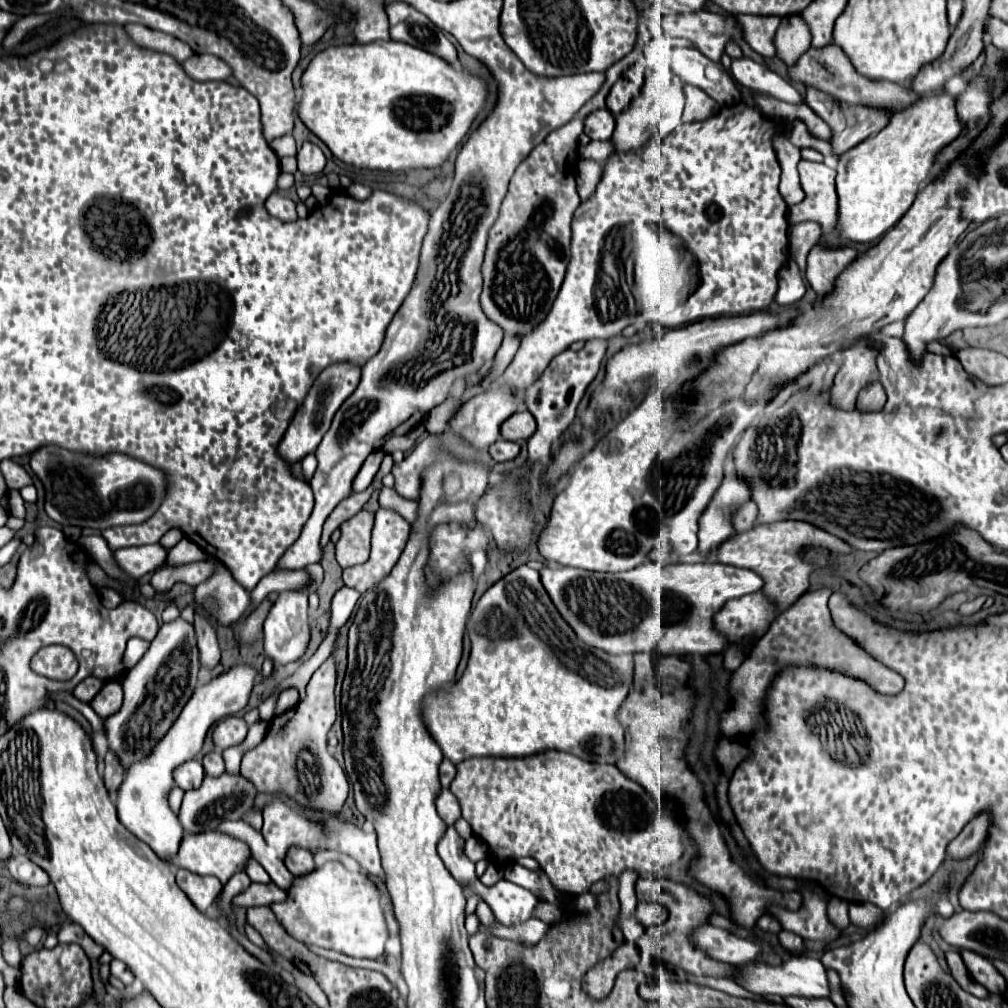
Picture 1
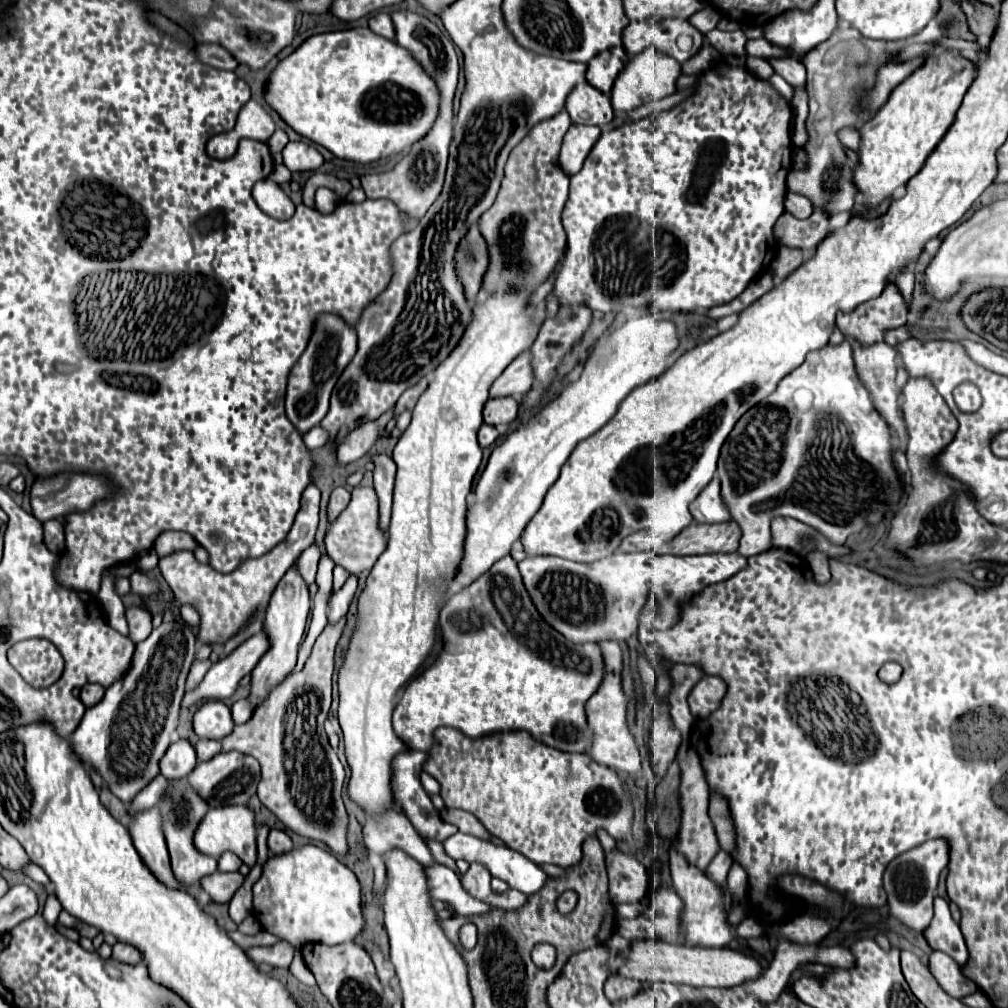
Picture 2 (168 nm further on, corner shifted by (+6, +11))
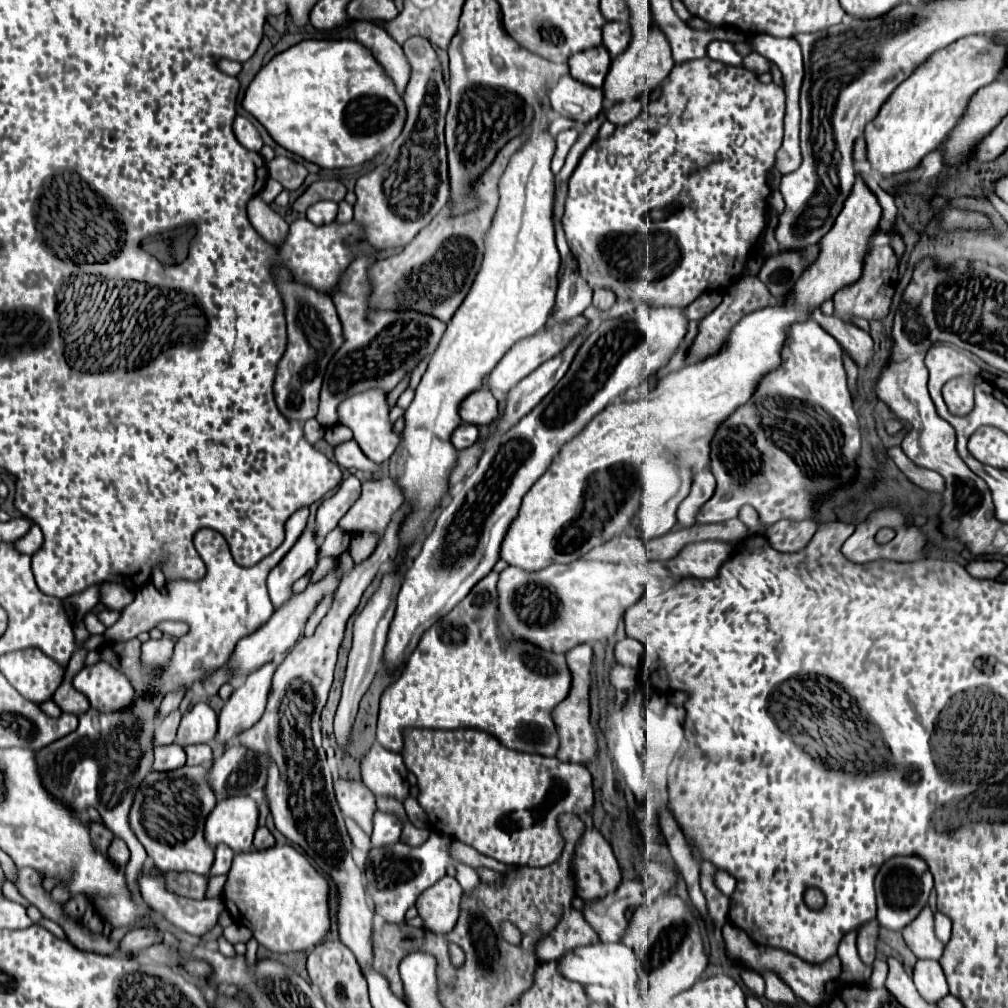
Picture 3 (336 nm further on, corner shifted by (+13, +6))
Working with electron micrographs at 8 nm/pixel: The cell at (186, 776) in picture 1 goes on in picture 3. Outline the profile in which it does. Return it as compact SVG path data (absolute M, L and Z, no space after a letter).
M176 744L168 746L156 746L154 748L154 766L152 770L156 772L166 772L166 770L176 770L186 764L186 752L184 748Z

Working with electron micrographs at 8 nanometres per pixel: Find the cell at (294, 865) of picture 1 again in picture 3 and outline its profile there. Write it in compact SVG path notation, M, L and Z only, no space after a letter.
M258 828L256 830L256 834L254 834L254 848L256 850L268 850L274 844L276 844L274 836L268 832L268 828Z

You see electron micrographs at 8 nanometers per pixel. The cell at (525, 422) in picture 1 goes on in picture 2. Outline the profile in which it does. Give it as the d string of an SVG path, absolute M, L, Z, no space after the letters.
M513 397L487 399L483 407L483 421L489 425L507 425L517 417L519 403Z

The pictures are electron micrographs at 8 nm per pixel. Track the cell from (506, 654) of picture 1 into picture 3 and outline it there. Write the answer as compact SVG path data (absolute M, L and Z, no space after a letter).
M480 584L442 620L430 626L418 644L422 654L412 654L404 674L384 690L380 700L380 716L378 716L378 742L392 752L400 752L404 748L404 730L406 728L442 728L442 730L458 730L458 728L478 728L492 736L496 736L504 746L518 752L536 752L542 756L556 756L560 740L558 728L552 718L552 710L570 694L572 674L566 666L566 658L562 654L562 670L554 676L534 674L526 664L514 654L514 648L502 640L498 620L486 608L476 604L476 598L484 598L494 594L494 588L482 588Z

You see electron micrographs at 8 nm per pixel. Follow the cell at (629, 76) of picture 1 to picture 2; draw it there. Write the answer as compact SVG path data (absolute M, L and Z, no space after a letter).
M613 47L607 51L601 51L587 63L587 81L597 87L603 93L611 91L611 85L619 71L623 69L627 61L627 53L623 47Z

